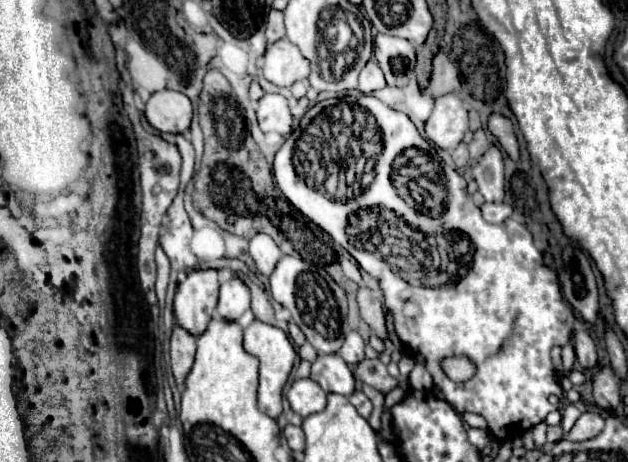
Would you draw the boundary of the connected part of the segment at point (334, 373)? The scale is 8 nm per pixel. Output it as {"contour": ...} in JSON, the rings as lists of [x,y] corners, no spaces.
{"contour":[[[339,353],[317,355],[311,365],[311,379],[317,381],[325,393],[351,395],[351,391],[355,391],[353,373]]]}

